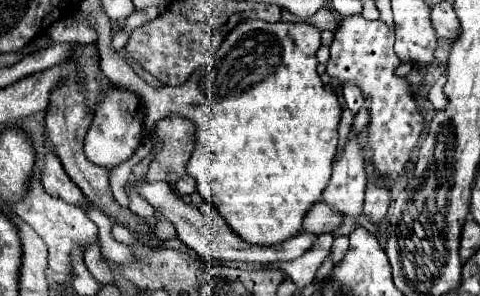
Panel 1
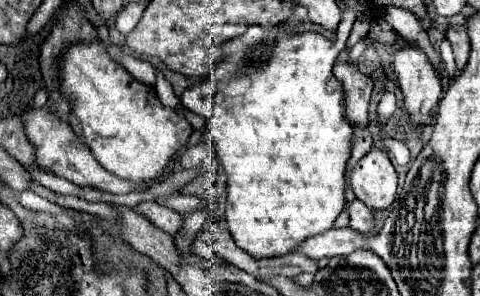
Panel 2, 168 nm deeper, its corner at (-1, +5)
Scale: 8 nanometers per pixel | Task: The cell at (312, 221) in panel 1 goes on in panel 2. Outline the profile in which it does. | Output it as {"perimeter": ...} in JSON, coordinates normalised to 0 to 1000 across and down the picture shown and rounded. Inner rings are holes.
{"perimeter":[[[738,676],[721,696],[721,716],[729,730],[729,770],[758,791],[767,777],[775,777],[779,764],[779,730],[775,730],[775,709],[763,703],[750,676]]]}

